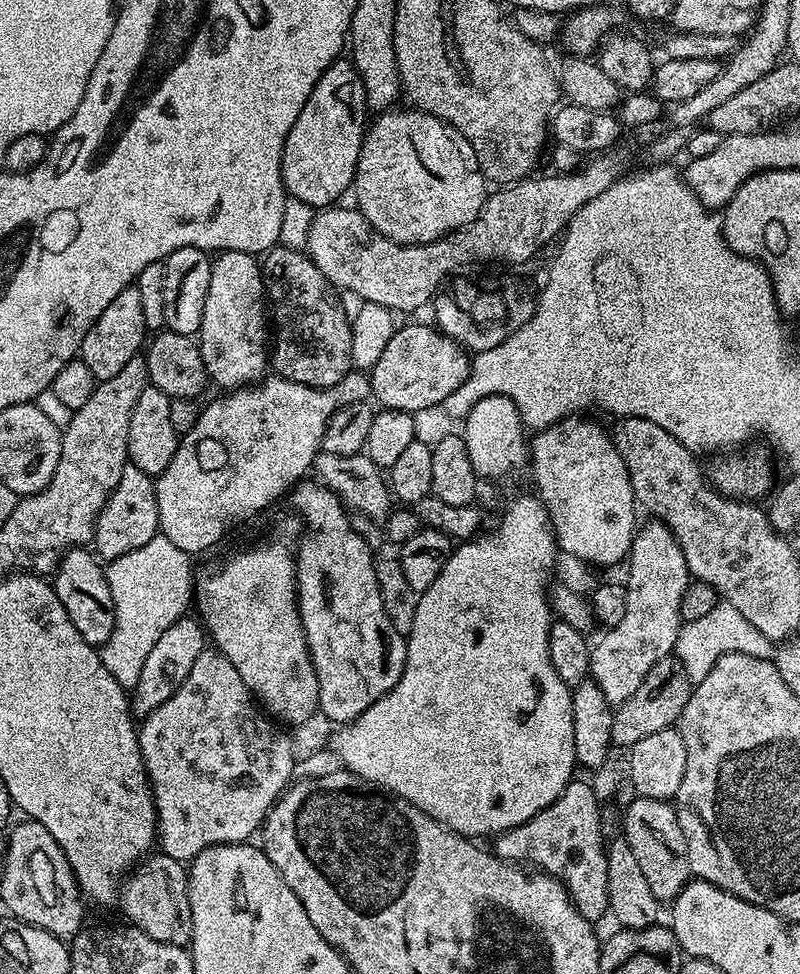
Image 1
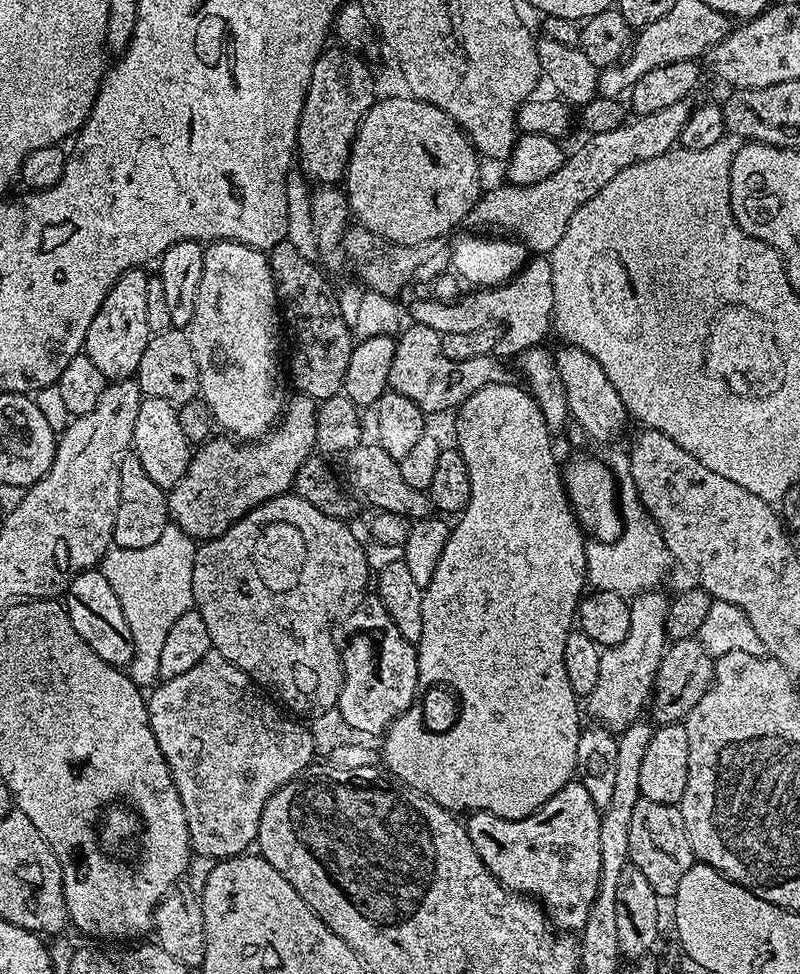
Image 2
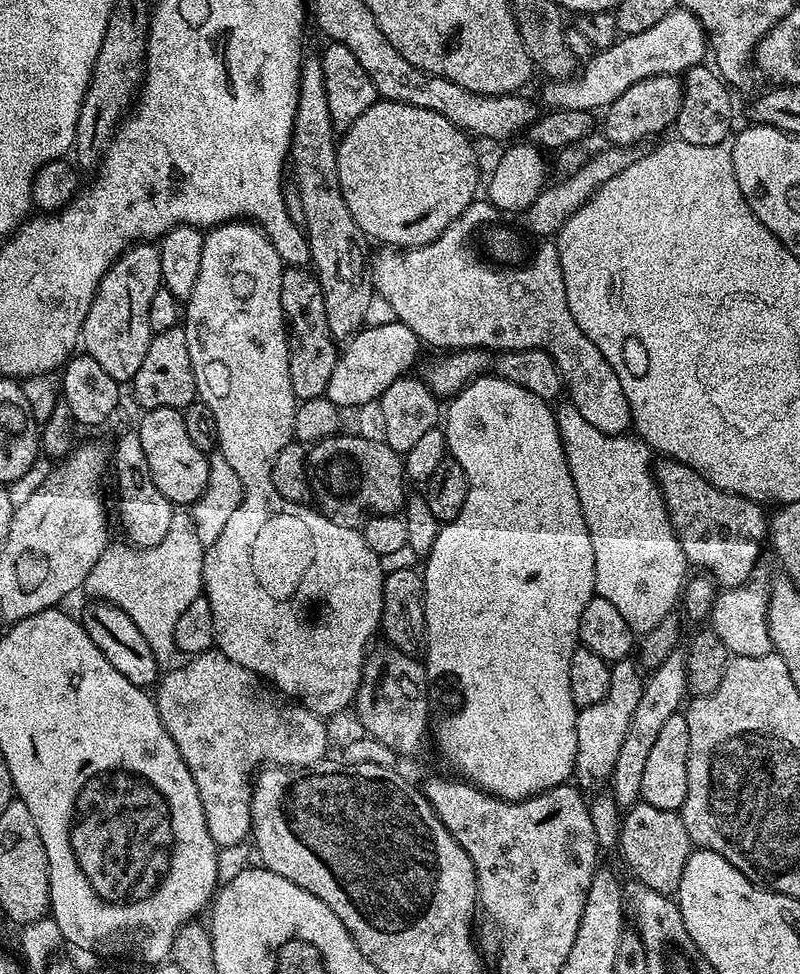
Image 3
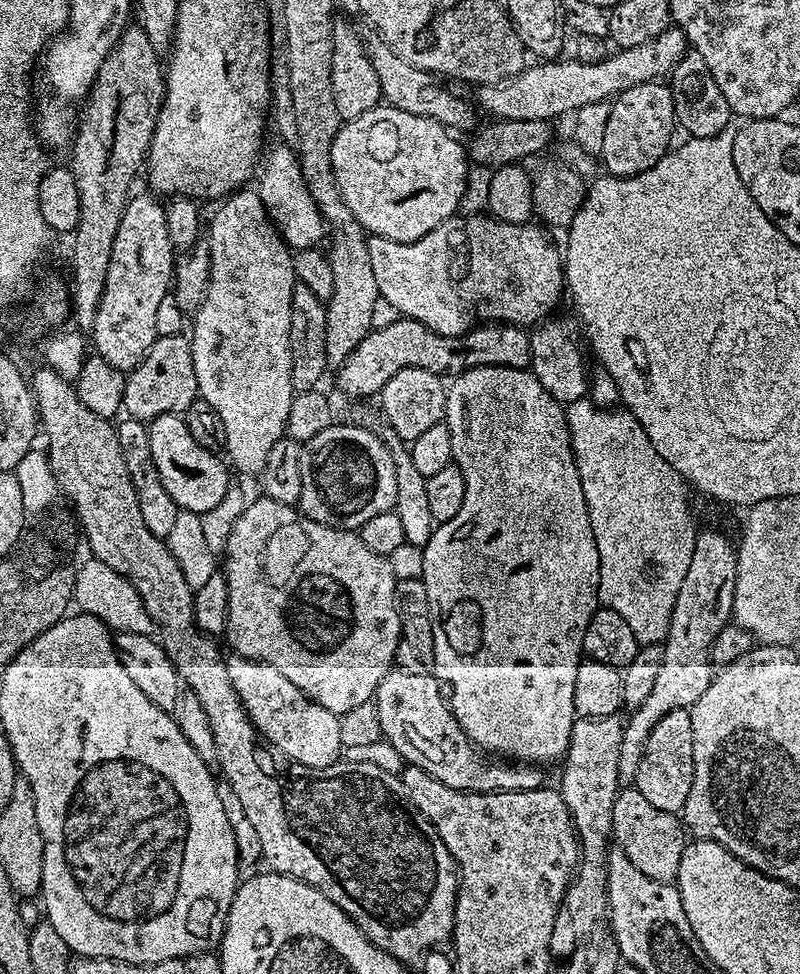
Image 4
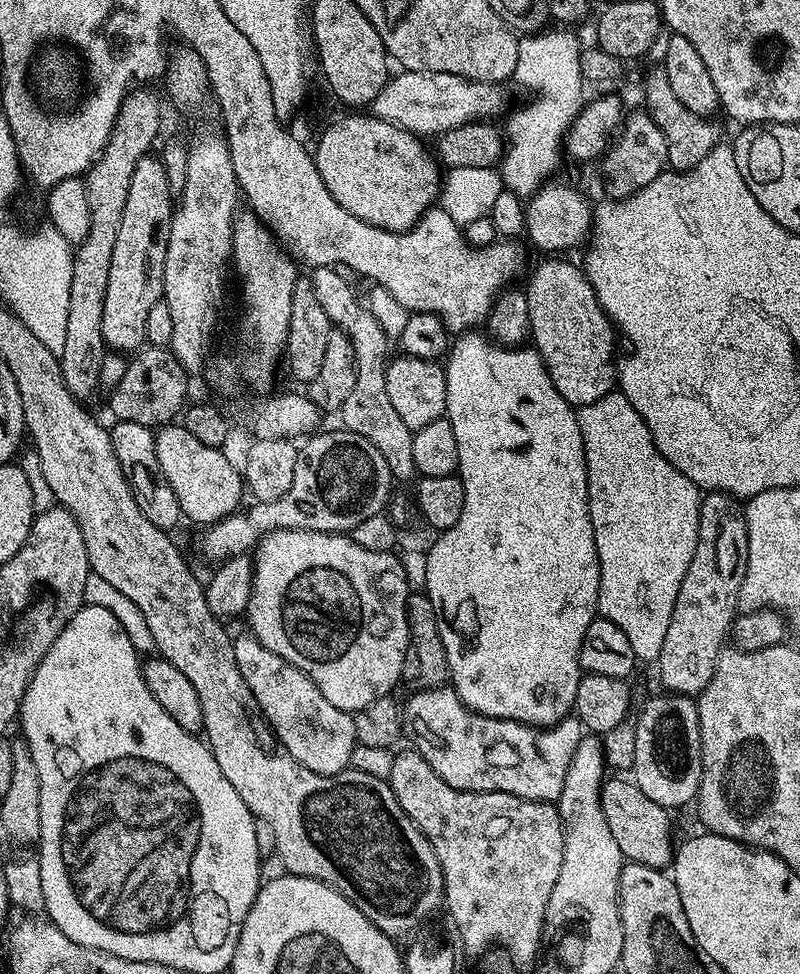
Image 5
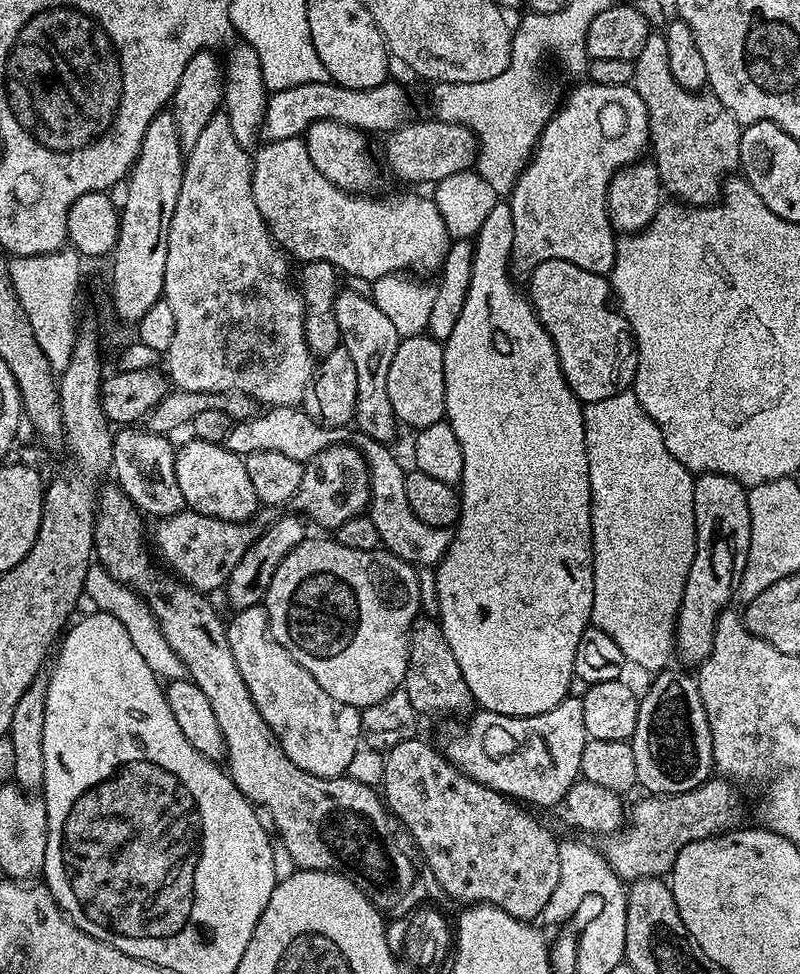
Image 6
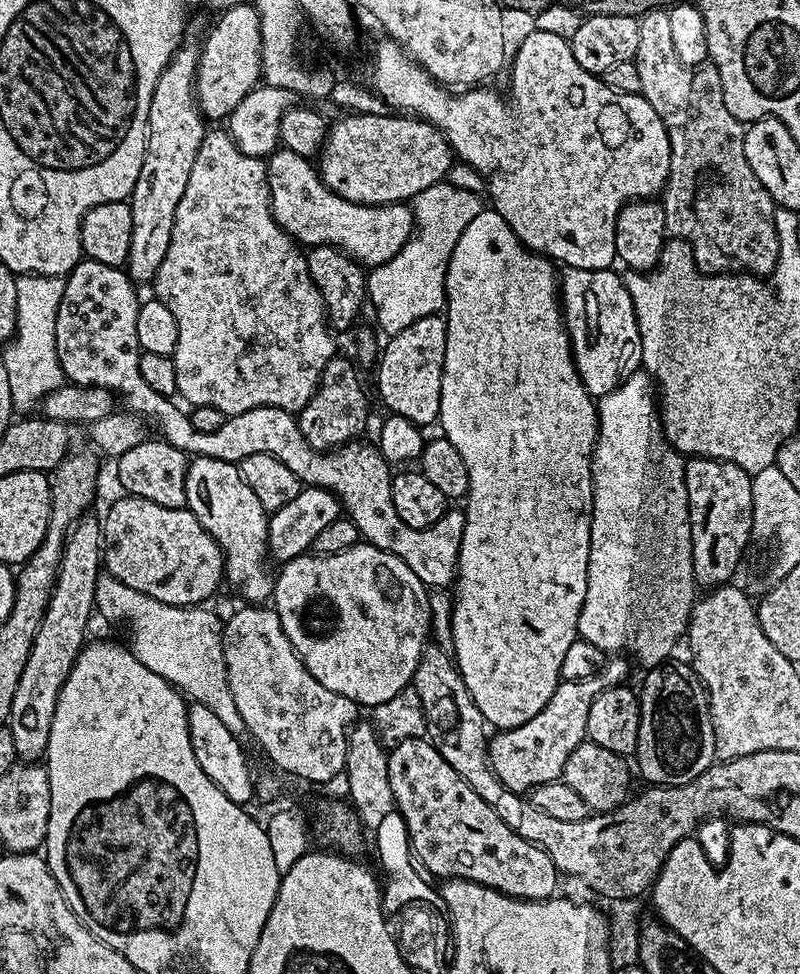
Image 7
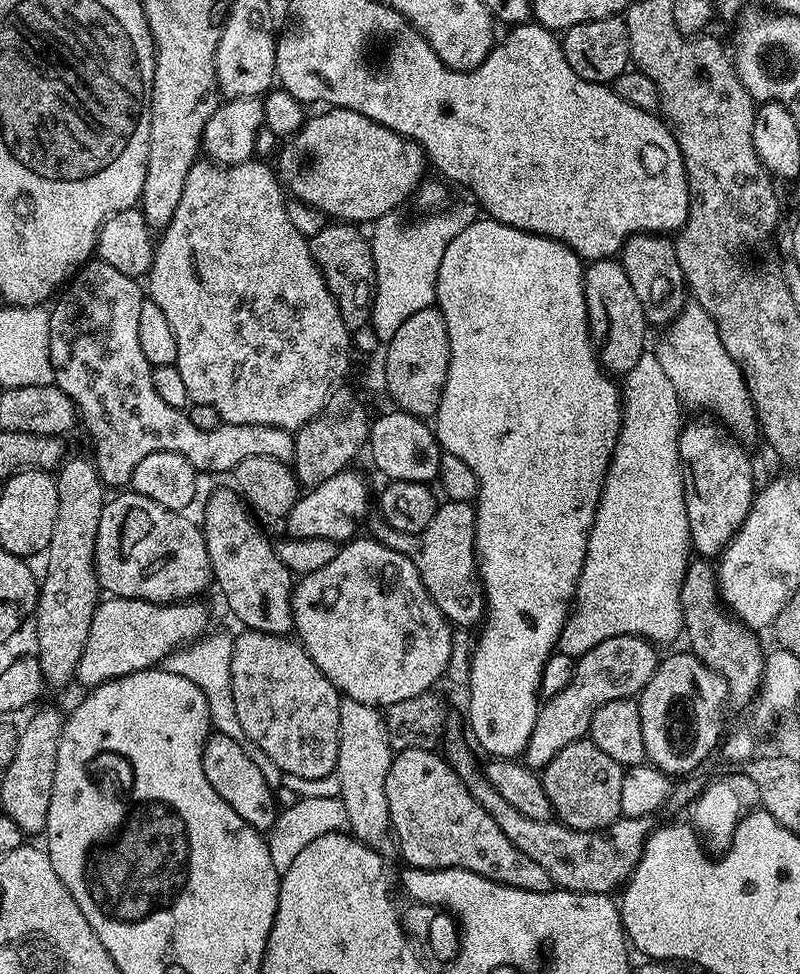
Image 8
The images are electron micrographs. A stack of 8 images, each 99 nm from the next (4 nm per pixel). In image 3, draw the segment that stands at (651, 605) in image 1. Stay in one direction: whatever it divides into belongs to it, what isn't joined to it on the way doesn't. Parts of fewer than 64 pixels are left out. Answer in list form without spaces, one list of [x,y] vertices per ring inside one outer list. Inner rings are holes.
[[[631,659],[615,661],[611,669],[610,690],[606,690],[602,702],[594,702],[594,706],[581,708],[576,714],[575,771],[584,776],[611,777],[614,762],[618,762],[618,750],[622,750],[622,741],[626,739],[626,730],[630,730],[630,718],[634,718],[638,698],[642,698],[645,677]]]

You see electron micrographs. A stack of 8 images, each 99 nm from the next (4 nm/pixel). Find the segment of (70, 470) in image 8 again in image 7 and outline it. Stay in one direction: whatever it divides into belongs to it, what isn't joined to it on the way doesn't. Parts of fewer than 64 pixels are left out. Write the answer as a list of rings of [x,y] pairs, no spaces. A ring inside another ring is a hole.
[[[92,514],[80,517],[79,522],[68,533],[64,541],[64,553],[60,569],[56,575],[56,585],[52,591],[50,602],[46,606],[46,614],[38,626],[38,634],[34,634],[34,642],[30,646],[30,654],[26,658],[26,670],[22,670],[22,678],[18,678],[18,690],[14,690],[14,702],[10,706],[7,728],[14,734],[14,747],[17,748],[17,761],[40,762],[47,757],[50,742],[50,726],[54,722],[54,710],[58,706],[58,696],[78,654],[84,649],[88,632],[88,623],[94,617],[94,586],[102,574],[102,524]]]

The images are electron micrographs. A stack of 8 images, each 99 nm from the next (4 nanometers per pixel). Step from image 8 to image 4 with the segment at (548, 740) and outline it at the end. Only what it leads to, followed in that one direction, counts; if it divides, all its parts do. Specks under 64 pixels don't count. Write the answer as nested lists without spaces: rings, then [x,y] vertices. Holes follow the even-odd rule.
[[[393,666],[386,674],[386,678],[382,678],[374,697],[374,703],[378,710],[378,722],[382,722],[382,737],[387,740],[390,746],[394,746],[394,750],[398,750],[405,765],[413,764],[426,770],[426,774],[438,778],[438,782],[444,783],[445,786],[463,792],[525,792],[541,787],[542,780],[536,773],[539,771],[519,772],[516,768],[507,768],[504,765],[507,763],[487,764],[483,760],[485,757],[482,755],[481,749],[468,739],[462,726],[457,722],[451,707],[446,703],[445,689],[435,675],[412,674],[410,670]]]

